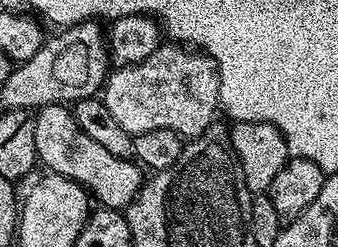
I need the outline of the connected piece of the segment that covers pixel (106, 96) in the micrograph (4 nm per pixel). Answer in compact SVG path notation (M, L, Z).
M163 43L144 63L115 68L100 90L109 113L131 135L167 129L183 139L198 139L219 112L218 65L205 51Z

